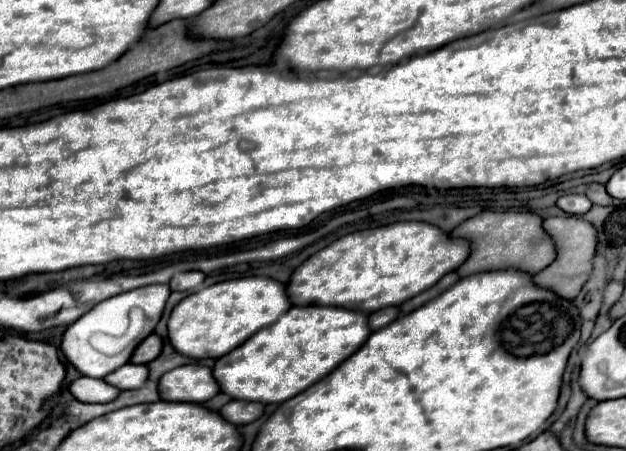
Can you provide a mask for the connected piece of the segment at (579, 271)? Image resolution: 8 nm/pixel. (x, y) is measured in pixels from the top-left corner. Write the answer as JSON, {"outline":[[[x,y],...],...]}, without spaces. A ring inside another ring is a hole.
{"outline":[[[551,217],[543,221],[543,229],[549,233],[549,237],[555,243],[555,251],[557,257],[555,261],[545,267],[543,271],[539,271],[537,275],[533,275],[533,283],[543,287],[543,289],[551,289],[553,293],[561,295],[563,299],[573,299],[577,297],[577,293],[581,291],[583,283],[587,281],[589,273],[591,273],[591,259],[595,255],[595,245],[597,245],[597,233],[595,227],[579,217]]]}

